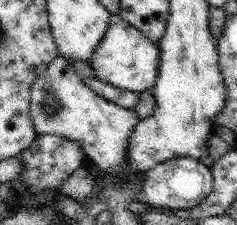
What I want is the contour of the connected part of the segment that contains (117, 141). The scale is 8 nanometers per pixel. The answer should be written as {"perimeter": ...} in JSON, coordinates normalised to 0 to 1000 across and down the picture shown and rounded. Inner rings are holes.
{"perimeter":[[[257,249],[219,267],[127,391],[127,520],[156,600],[241,600],[312,627],[359,693],[342,738],[414,747],[418,782],[511,769],[540,747],[544,609],[591,538],[570,484],[523,480],[405,418],[346,369],[291,267]],[[203,409],[232,413],[257,480],[219,520],[181,507],[173,449]]]}

